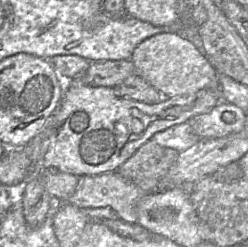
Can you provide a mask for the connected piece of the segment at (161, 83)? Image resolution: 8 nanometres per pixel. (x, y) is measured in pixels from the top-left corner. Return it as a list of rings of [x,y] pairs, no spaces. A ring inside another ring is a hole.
[[[165,31],[143,40],[130,60],[136,74],[156,88],[164,97],[194,94],[206,88],[218,88],[219,77],[205,55],[178,31]]]

